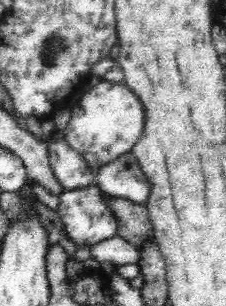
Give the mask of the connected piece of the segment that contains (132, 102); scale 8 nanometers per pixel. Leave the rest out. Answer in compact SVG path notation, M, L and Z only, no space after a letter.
M100 80L69 109L65 119L65 141L96 172L133 148L142 134L145 112L141 100L124 82Z

